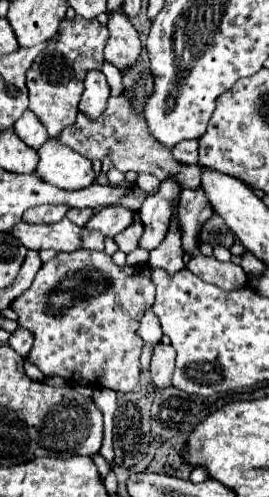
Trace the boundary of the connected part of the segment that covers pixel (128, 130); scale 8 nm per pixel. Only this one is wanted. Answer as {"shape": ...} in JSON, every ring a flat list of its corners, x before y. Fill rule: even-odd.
{"shape":[[110,96,106,112,100,114,96,120,78,112,74,126,68,126,58,136,58,140,90,160,104,160,106,156,110,156,114,168,118,168,120,172,128,172,128,170,148,172,160,180,168,178,170,174,178,174,178,180,182,182,184,188,196,190,200,186,200,168,198,166,178,166,178,162,172,160,170,150,162,150,162,146,158,146,158,142,150,138,144,116,134,114,134,110,130,110,130,102,126,102,126,98,122,96,118,98]]}

